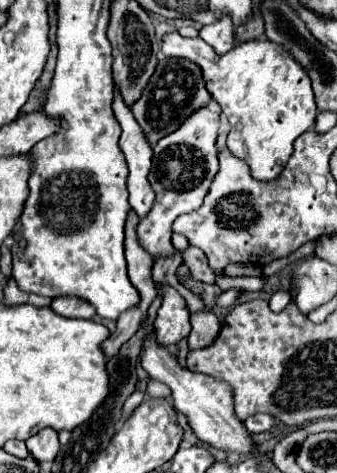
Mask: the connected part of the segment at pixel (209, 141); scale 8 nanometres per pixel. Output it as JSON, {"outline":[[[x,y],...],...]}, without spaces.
{"outline":[[[204,106],[192,112],[192,116],[188,116],[188,120],[184,120],[184,124],[180,124],[178,130],[174,130],[170,136],[164,136],[154,146],[152,170],[148,180],[156,192],[156,200],[150,214],[144,216],[138,224],[138,240],[142,248],[152,254],[152,258],[174,254],[174,248],[170,244],[172,222],[180,214],[200,208],[204,196],[208,194],[214,174],[218,172],[218,156],[214,148],[218,130],[220,130],[220,112],[212,110],[210,106]]]}

